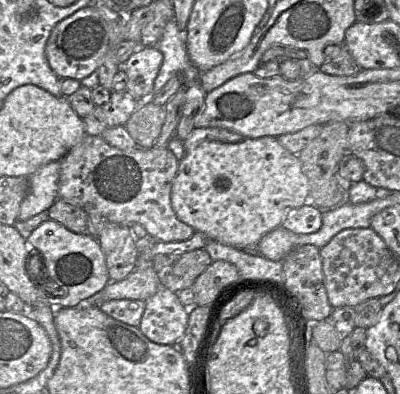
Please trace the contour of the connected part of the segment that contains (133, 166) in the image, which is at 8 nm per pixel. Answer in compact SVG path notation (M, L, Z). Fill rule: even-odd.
M86 134L60 160L58 198L81 208L92 205L105 221L129 227L140 224L147 230L148 237L153 241L184 241L191 238L195 230L178 219L171 205L172 184L178 172L179 163L180 161L167 147L122 150L109 145L102 136Z

